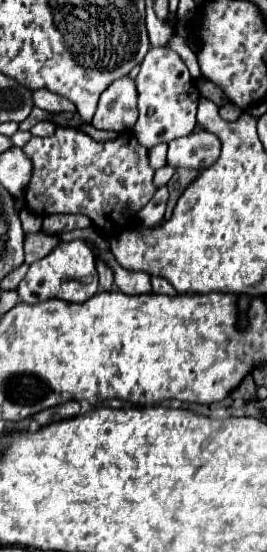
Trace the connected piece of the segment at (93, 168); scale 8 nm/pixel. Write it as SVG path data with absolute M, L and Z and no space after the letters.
M57 128L49 138L31 138L23 152L33 162L31 184L25 190L27 208L39 216L83 214L91 218L93 226L107 238L131 228L135 214L157 192L153 184L155 170L143 146L139 156L139 142L133 132L99 144L77 128Z

